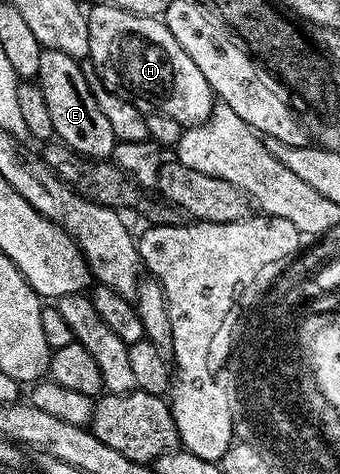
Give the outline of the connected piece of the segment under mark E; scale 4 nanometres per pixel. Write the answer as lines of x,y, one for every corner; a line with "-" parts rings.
43,49
36,83
44,94
44,103
48,105
54,135
61,143
91,162
102,162
113,157
116,141
112,126
108,118
104,118
100,102
96,102
88,86
88,78
84,78
84,70
75,57
62,51

